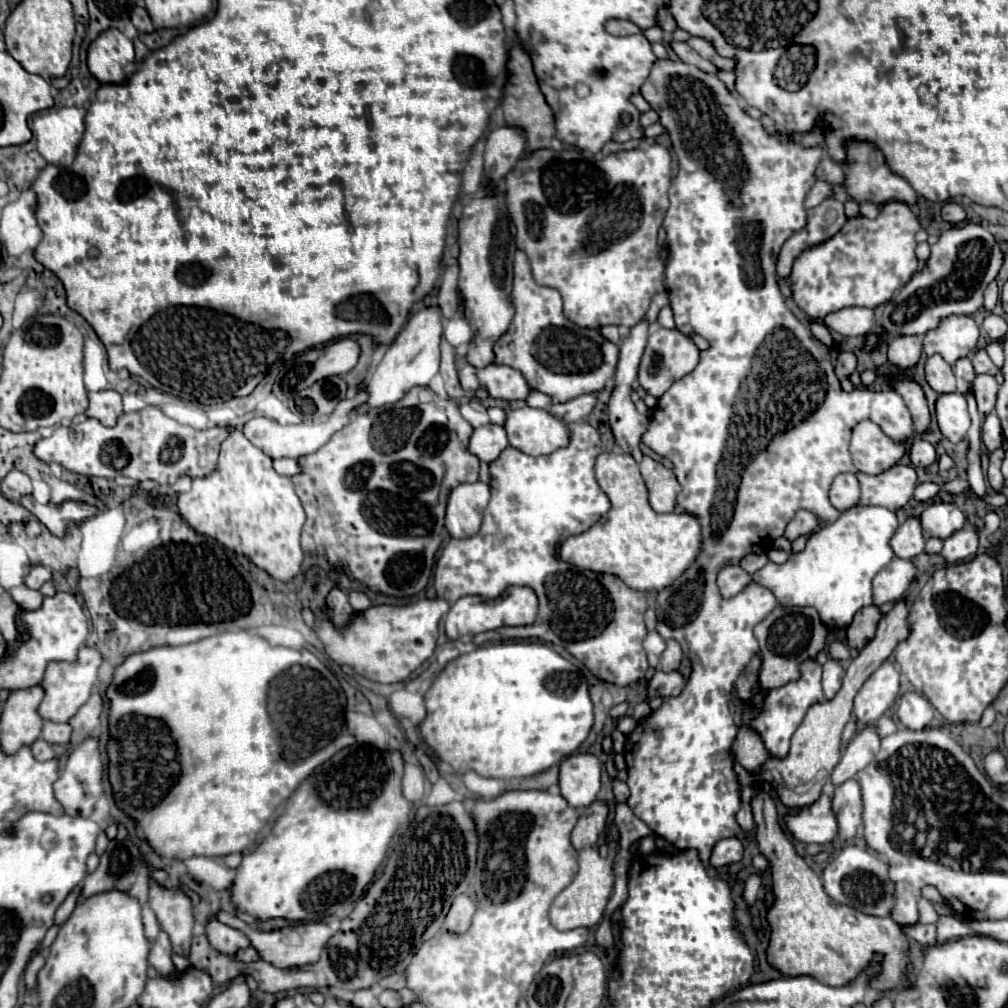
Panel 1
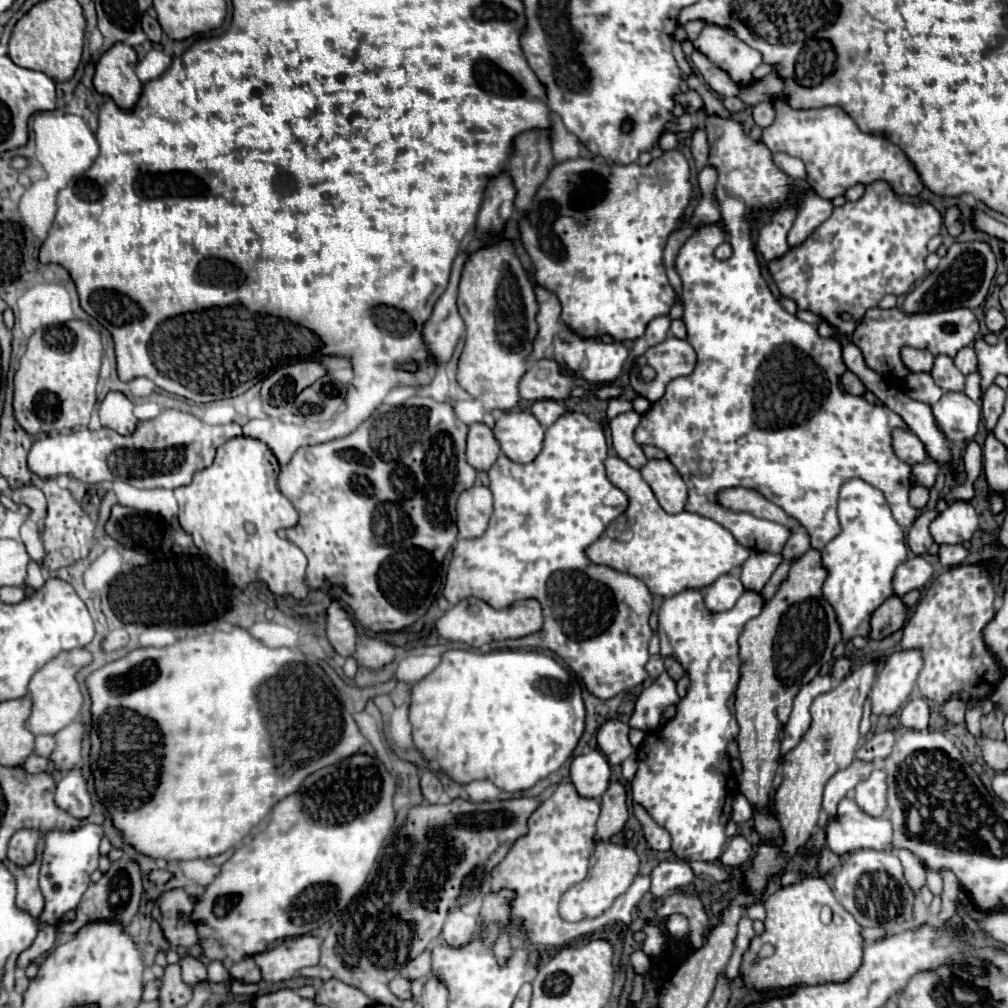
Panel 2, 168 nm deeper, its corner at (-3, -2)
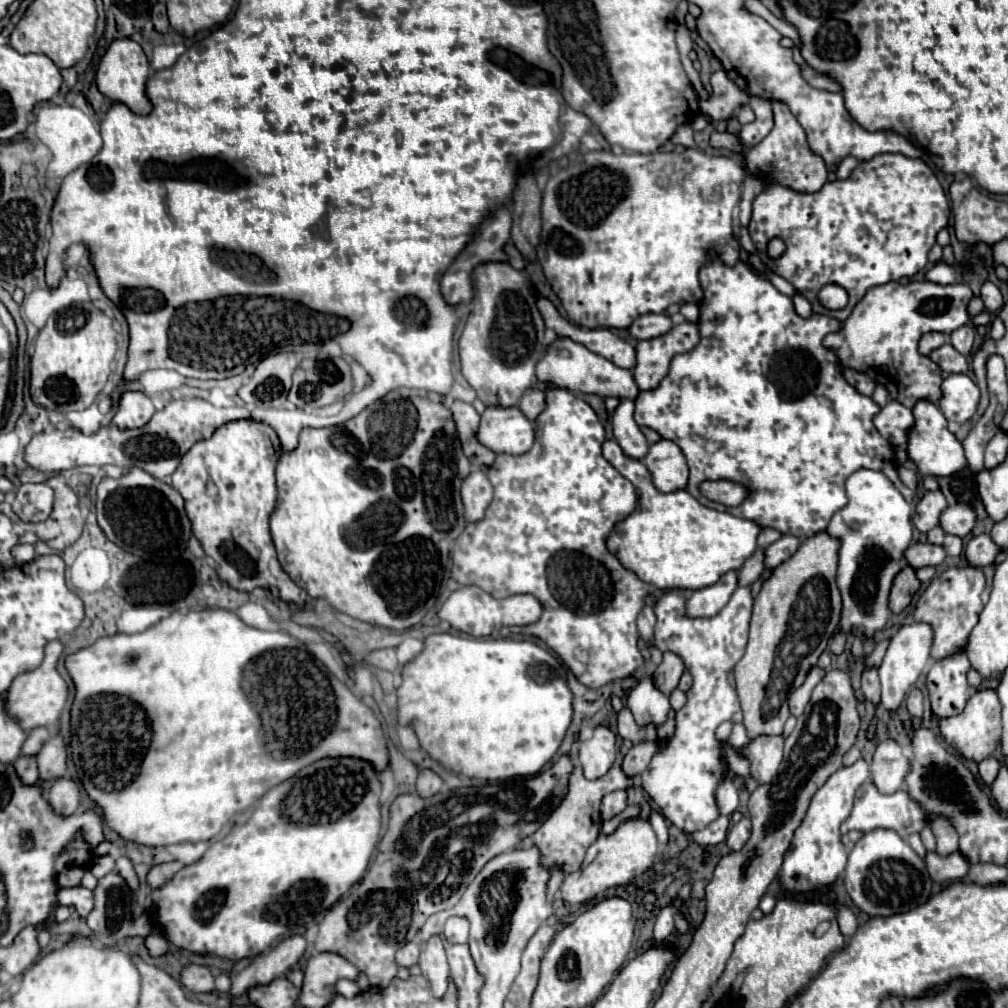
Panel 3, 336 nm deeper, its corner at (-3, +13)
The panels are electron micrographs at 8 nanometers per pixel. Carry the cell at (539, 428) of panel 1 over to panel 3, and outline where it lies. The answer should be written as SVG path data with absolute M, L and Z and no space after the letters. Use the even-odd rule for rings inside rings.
M487 407L477 429L477 441L493 453L523 455L531 449L533 437L533 423L527 421L517 407Z

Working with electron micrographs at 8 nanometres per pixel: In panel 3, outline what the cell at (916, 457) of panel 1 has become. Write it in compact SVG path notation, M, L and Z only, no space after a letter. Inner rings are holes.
M889 401L875 417L873 423L881 437L885 437L891 445L905 445L907 431L913 425L913 413L899 401Z

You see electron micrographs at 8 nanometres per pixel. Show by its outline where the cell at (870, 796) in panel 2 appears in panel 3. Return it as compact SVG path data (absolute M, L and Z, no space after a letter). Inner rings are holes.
M887 739L877 745L877 751L871 761L873 783L883 789L883 793L895 793L905 785L905 777L911 771L909 759L903 755L903 749L893 739Z

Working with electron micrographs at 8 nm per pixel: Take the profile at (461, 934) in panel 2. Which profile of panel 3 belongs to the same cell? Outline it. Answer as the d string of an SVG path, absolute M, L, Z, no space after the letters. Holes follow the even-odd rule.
M451 917L445 923L443 935L449 943L467 943L469 925L467 925L467 921L463 921L463 917Z

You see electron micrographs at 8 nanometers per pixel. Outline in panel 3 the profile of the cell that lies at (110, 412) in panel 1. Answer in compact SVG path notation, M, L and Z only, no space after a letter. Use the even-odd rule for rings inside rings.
M127 391L119 399L113 423L121 431L139 429L153 417L153 413L155 413L155 407L147 395L139 391Z

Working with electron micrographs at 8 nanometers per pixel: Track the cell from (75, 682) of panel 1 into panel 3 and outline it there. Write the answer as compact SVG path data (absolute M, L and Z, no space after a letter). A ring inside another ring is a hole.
M51 641L45 647L43 663L37 669L19 675L11 683L11 687L7 689L7 695L5 695L5 713L9 717L13 717L13 721L17 721L27 733L31 729L35 729L35 727L57 725L59 715L61 715L61 709L67 703L67 683L61 679L61 675L55 669L61 651L63 651L63 643L61 641Z

